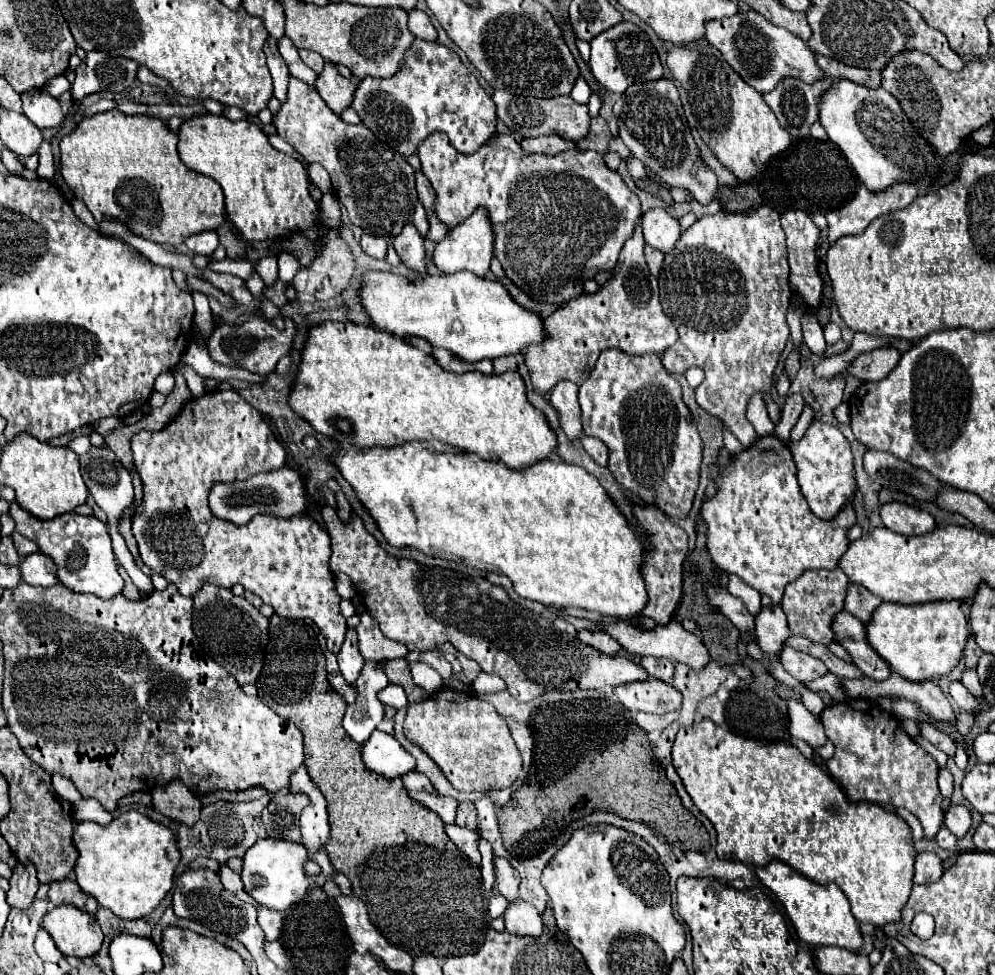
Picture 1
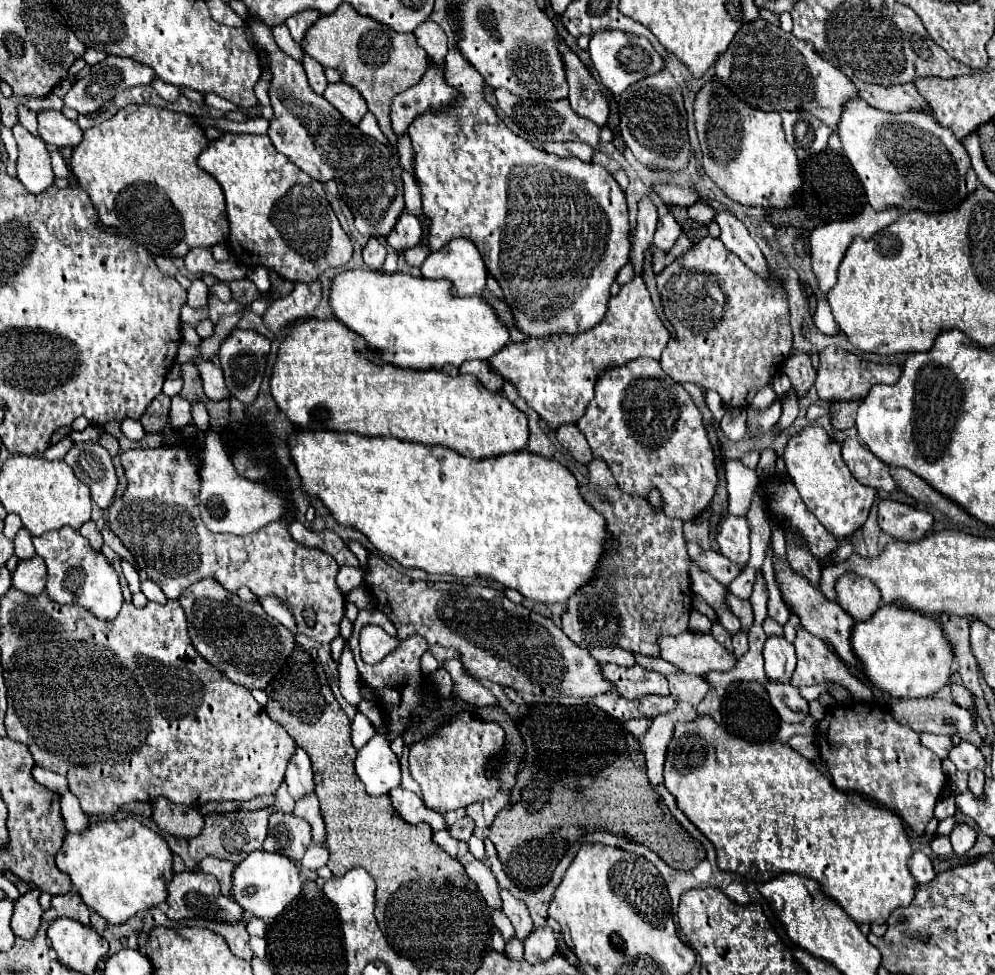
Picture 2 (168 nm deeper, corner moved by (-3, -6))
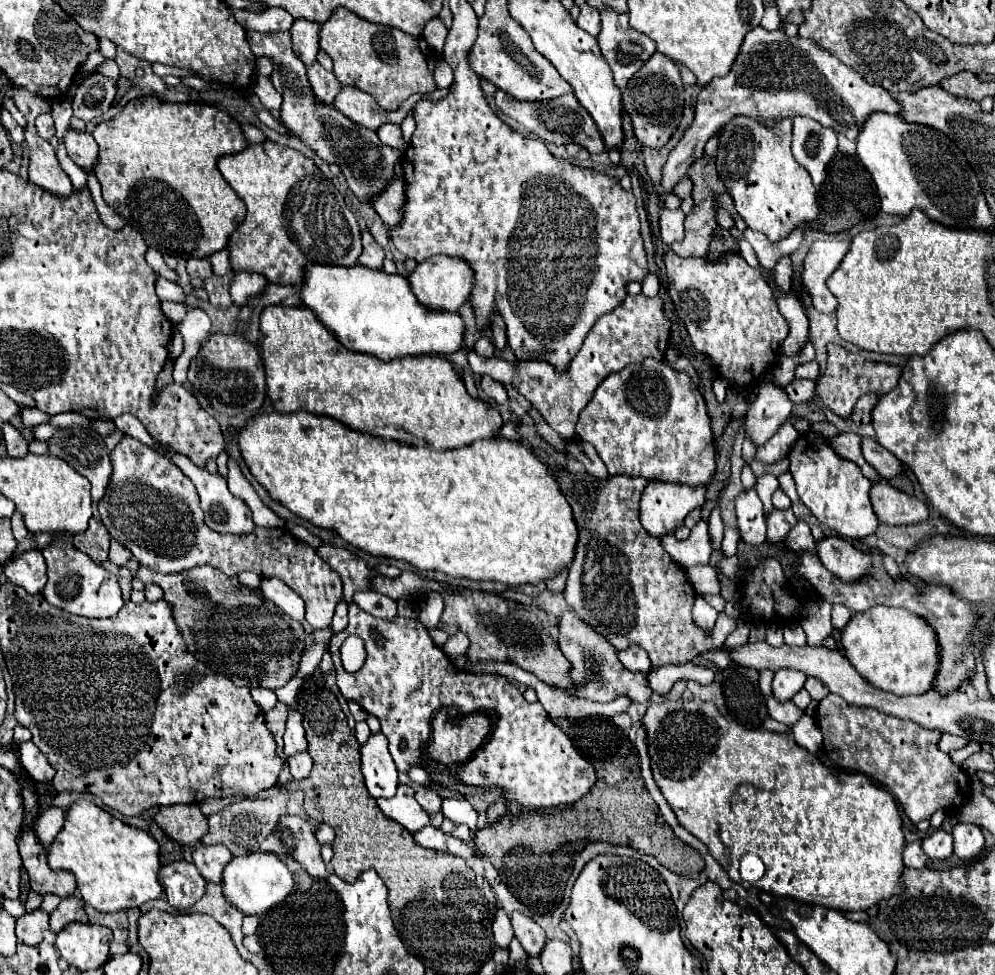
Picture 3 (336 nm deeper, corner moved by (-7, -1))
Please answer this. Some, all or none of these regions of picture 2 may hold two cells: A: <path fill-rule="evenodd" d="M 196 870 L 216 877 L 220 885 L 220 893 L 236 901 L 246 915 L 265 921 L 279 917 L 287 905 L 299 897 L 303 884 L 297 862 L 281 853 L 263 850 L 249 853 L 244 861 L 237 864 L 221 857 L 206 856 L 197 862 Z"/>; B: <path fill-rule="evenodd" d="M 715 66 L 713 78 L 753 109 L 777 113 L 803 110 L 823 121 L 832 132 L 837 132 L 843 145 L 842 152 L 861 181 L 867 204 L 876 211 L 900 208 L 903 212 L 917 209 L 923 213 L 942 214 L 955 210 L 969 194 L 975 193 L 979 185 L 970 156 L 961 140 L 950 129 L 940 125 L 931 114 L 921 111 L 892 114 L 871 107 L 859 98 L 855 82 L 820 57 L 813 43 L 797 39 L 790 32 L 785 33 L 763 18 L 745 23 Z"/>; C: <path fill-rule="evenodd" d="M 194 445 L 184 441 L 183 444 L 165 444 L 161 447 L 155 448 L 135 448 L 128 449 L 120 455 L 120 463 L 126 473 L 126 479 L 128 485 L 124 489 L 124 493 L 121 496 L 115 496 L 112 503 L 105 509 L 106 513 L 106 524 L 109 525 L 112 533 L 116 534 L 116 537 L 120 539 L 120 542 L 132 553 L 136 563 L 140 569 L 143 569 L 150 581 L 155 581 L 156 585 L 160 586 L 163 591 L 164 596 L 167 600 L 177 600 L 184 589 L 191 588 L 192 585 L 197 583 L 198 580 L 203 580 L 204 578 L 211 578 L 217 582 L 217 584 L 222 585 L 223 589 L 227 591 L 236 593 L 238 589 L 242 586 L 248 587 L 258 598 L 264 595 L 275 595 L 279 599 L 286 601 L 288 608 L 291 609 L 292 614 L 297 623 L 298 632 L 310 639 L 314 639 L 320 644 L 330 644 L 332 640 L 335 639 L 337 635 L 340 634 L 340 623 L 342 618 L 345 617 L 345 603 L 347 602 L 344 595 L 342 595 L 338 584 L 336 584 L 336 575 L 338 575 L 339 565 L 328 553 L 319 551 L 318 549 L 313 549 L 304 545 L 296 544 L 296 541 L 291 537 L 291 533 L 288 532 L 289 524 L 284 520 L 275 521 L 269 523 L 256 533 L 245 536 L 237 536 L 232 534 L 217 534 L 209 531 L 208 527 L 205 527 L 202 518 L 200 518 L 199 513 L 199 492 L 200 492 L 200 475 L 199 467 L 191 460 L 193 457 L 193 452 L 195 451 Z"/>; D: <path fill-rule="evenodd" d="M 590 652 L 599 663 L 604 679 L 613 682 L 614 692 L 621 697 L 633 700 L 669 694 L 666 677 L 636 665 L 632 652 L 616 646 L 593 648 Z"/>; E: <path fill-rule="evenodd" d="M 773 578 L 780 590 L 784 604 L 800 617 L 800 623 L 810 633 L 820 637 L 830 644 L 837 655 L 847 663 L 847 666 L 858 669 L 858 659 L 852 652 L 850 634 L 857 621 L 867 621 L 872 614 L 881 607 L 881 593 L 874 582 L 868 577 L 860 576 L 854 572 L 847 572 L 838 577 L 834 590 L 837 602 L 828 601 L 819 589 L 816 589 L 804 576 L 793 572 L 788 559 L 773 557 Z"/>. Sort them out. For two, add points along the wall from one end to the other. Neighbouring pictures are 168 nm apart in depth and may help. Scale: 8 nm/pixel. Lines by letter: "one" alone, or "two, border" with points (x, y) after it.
A: two, border (235, 864), (230, 875), (229, 894), (231, 897)
B: two, border (858, 98), (853, 97), (843, 105), (836, 126), (837, 131)
C: one
D: two, border (599, 664), (612, 662), (619, 666), (627, 667), (635, 664)
E: two, border (837, 601), (846, 612), (855, 621)

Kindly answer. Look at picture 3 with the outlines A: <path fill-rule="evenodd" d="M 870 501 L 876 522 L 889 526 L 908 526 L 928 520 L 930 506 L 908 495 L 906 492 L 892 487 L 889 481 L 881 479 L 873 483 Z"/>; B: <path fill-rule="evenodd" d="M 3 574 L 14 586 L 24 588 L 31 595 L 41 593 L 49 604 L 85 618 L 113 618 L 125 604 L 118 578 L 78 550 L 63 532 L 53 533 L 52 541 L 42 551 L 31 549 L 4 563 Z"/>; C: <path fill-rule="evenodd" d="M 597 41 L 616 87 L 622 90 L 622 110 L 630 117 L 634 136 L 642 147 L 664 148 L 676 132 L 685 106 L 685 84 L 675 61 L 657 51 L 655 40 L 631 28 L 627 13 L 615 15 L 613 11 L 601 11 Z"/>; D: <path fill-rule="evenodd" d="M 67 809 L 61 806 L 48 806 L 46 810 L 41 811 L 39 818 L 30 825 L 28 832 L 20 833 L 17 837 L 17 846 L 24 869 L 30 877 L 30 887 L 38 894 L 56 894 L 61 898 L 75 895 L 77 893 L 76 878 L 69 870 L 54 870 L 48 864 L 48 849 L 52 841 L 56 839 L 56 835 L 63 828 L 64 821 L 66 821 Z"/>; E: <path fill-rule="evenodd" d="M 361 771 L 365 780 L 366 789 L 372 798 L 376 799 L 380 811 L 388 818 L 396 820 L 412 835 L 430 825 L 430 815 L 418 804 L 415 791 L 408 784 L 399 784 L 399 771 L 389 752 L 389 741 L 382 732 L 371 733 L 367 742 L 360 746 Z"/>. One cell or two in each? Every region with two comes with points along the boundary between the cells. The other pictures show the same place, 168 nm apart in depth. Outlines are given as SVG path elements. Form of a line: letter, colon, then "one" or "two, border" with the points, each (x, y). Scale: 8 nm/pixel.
A: one
B: two, border (41, 551), (46, 564), (46, 581), (41, 592)
C: two, border (657, 51), (639, 68), (622, 90)
D: two, border (34, 822), (34, 831), (38, 839), (46, 847)
E: two, border (399, 784), (391, 796), (378, 797), (376, 799)

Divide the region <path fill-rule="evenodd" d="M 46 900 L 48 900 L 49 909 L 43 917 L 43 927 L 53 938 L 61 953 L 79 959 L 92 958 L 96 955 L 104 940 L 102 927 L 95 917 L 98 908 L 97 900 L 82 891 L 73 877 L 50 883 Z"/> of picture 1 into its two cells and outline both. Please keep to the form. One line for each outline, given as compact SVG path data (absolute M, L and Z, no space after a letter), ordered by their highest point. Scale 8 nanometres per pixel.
M73 877L50 883L46 900L49 907L69 905L90 915L96 914L98 908L97 900L82 891Z
M49 907L43 917L43 927L65 956L92 958L101 949L104 934L95 917L77 907Z

